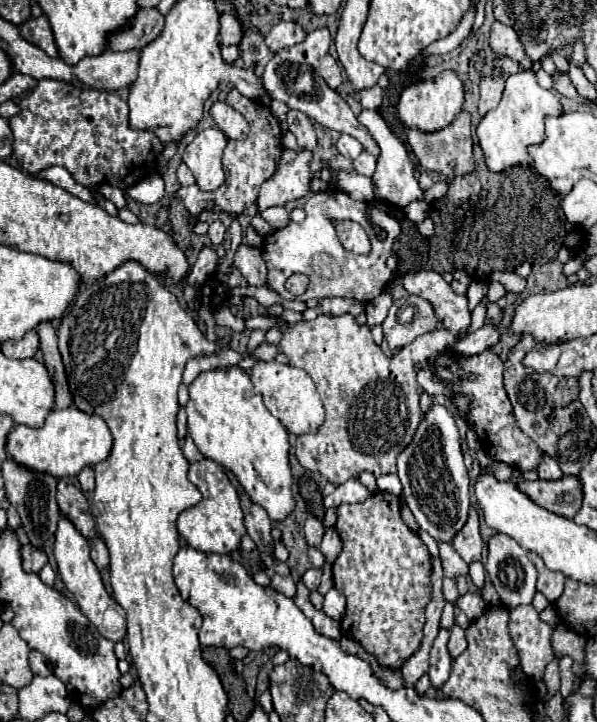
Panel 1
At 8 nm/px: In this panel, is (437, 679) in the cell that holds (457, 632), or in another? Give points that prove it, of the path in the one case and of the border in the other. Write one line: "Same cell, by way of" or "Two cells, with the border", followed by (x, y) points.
Two cells, with the border (450, 630), (450, 638), (447, 646), (448, 651), (450, 652), (450, 657), (452, 657), (453, 660)

